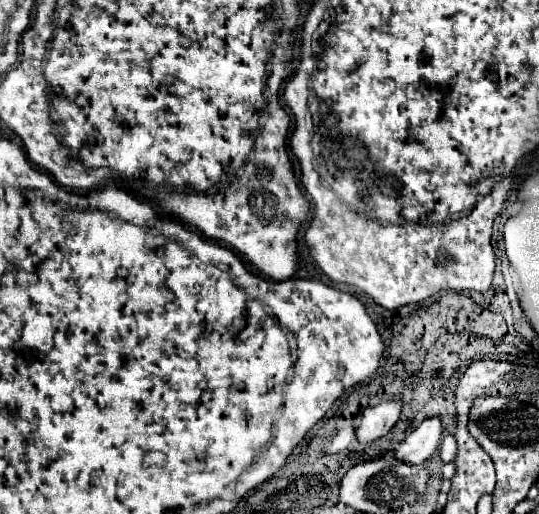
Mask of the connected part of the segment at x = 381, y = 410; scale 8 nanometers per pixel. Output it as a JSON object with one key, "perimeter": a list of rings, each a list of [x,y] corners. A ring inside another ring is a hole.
{"perimeter":[[[385,401],[385,403],[379,403],[377,407],[365,409],[363,421],[355,429],[355,437],[359,439],[359,443],[373,443],[385,437],[397,423],[399,413],[401,413],[399,401]]]}

